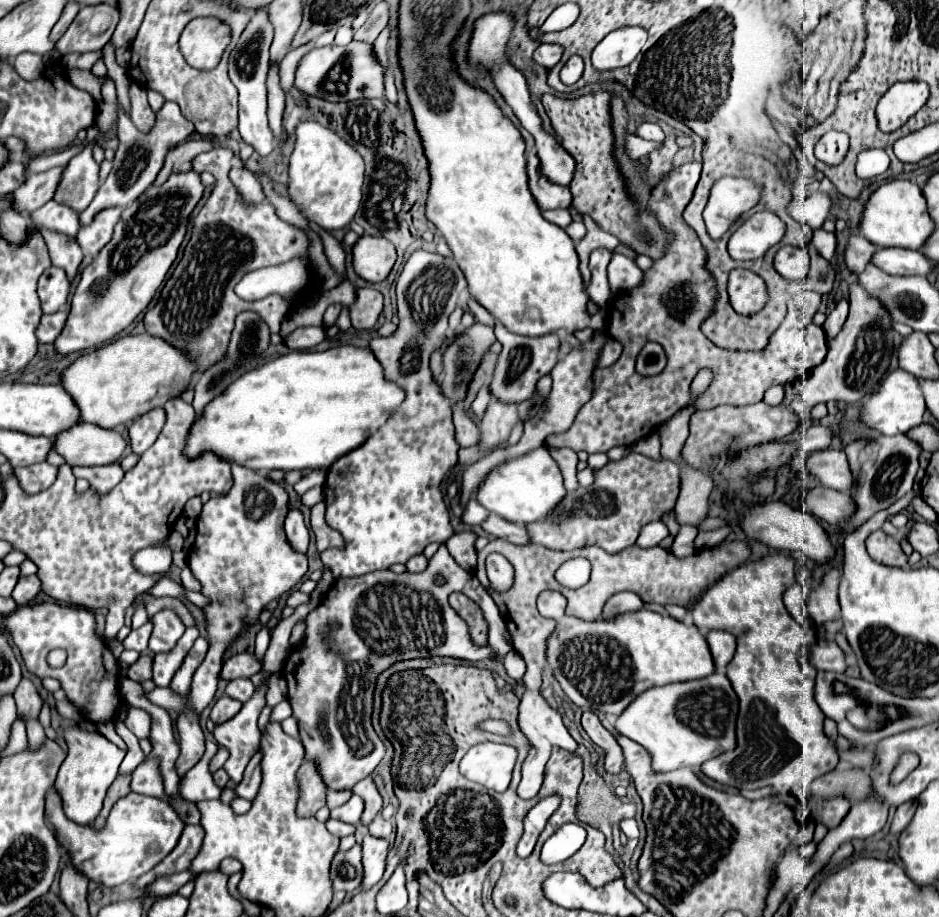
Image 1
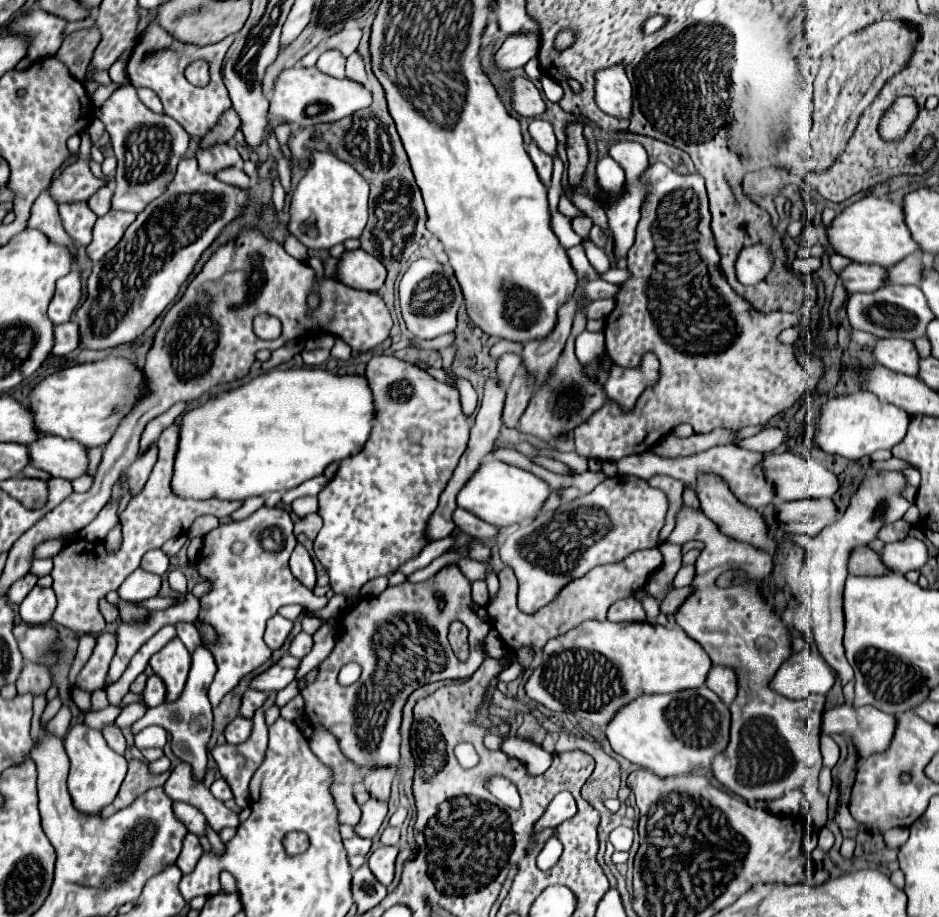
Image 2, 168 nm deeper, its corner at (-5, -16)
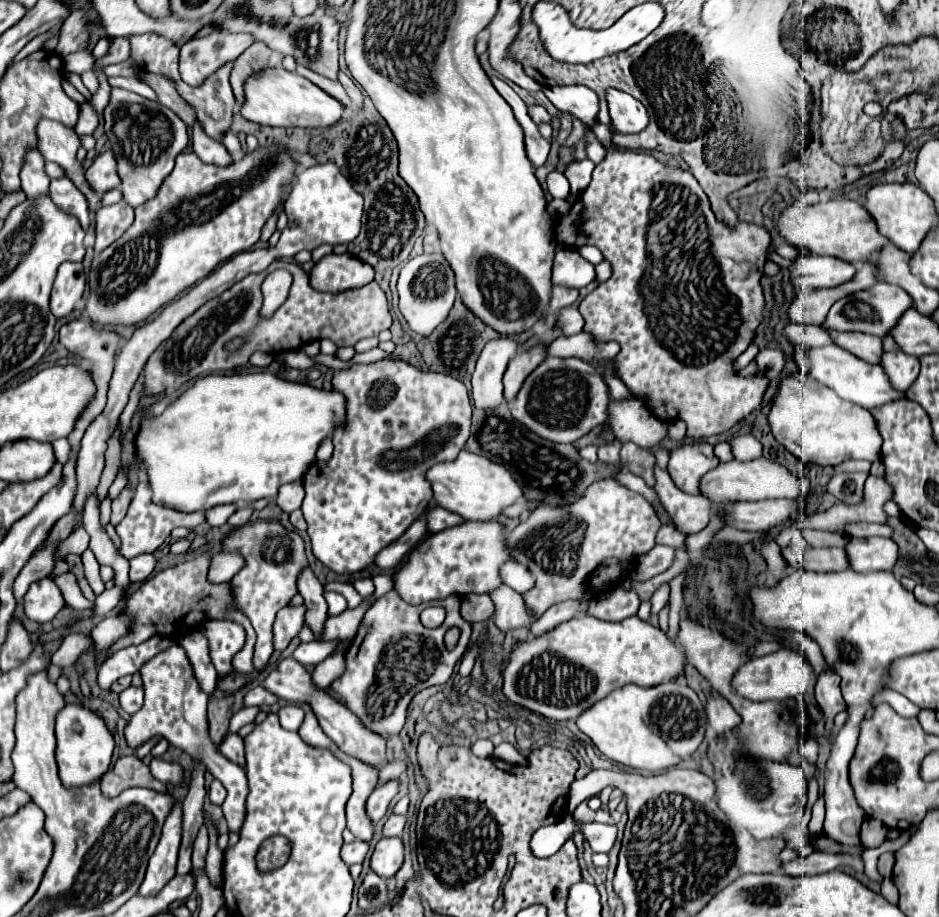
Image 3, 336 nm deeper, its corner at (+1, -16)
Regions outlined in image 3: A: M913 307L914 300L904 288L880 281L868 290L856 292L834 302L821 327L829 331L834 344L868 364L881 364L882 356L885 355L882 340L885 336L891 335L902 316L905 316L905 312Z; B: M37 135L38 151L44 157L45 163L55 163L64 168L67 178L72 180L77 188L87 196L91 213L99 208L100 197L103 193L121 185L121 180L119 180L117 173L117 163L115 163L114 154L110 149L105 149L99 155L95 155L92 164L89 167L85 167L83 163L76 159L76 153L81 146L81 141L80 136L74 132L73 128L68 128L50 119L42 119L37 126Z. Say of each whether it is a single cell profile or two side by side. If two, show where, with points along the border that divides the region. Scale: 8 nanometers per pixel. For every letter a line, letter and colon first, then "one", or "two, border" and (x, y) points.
A: two, border (829, 331), (862, 331), (878, 335), (882, 339)
B: two, border (85, 167), (83, 172), (85, 183), (95, 193), (100, 195)

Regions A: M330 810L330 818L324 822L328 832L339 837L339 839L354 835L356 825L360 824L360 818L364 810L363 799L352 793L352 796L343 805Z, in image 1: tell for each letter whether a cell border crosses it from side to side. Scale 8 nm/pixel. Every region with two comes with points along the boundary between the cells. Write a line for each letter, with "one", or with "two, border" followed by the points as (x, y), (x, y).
A: two, border (330, 818), (343, 821), (355, 825)

